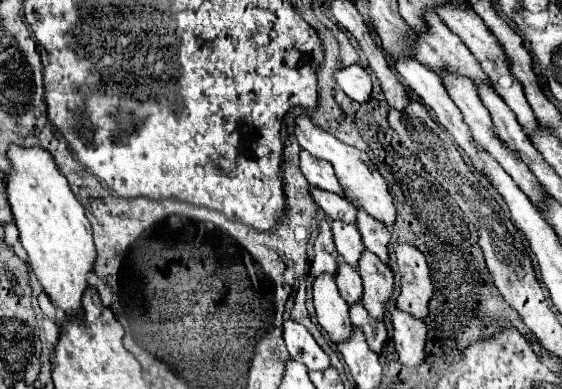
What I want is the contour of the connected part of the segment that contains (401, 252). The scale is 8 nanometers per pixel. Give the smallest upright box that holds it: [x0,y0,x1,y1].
[395,244,433,320]

